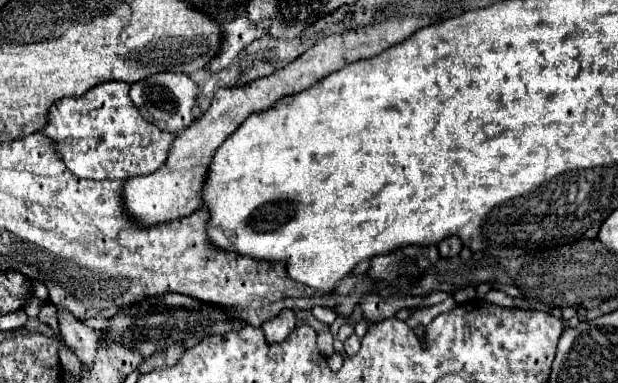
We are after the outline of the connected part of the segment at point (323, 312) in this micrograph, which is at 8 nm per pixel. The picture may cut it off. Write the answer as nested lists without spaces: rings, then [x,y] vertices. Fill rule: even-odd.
[[[315,306],[311,311],[315,318],[320,322],[324,322],[324,324],[332,324],[336,320],[334,306]]]

